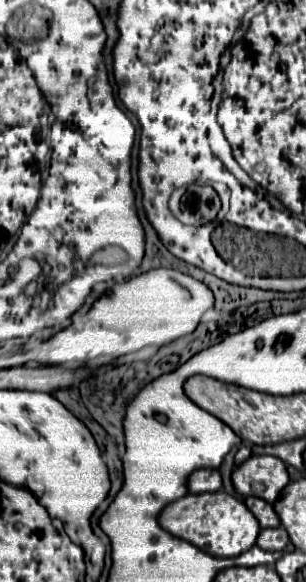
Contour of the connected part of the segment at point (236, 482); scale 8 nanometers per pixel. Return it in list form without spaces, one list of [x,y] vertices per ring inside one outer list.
[[[251,456],[235,466],[231,482],[241,496],[259,496],[267,502],[275,502],[289,484],[289,474],[285,464],[275,456]]]

